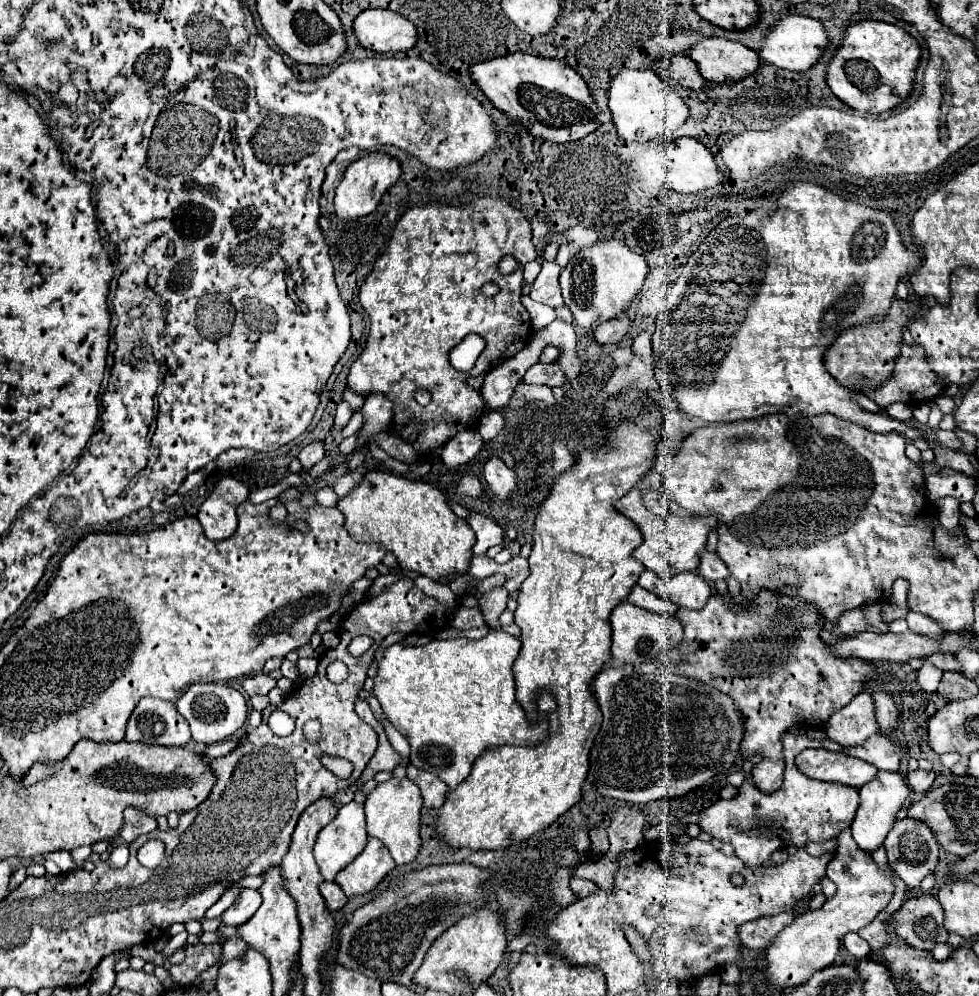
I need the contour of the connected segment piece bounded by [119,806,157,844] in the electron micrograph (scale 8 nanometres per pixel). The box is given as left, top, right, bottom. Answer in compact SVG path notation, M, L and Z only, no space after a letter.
M131 806L131 808L125 810L125 822L123 822L121 830L119 830L119 836L129 844L137 836L147 834L147 832L151 832L155 828L157 828L155 818L149 818L143 810L137 810L137 808Z

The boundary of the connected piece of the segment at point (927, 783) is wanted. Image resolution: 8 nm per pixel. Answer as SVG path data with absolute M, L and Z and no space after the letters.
M915 770L907 774L907 786L911 788L913 794L927 794L931 790L931 784L935 780L935 772L929 770Z

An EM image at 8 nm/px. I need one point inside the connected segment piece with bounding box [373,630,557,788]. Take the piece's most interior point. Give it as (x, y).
(453, 699)

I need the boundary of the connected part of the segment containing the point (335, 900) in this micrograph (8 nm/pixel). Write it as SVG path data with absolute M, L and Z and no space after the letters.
M323 882L319 886L319 890L321 890L321 896L323 896L325 906L327 906L329 912L335 912L335 910L339 910L339 908L343 908L347 904L347 896L339 890L339 884Z

